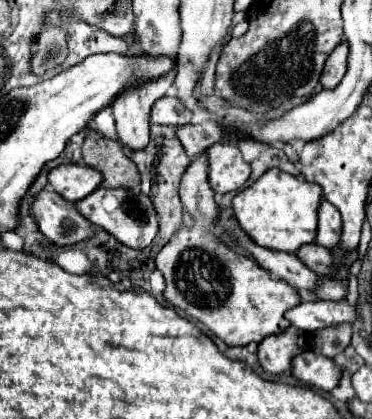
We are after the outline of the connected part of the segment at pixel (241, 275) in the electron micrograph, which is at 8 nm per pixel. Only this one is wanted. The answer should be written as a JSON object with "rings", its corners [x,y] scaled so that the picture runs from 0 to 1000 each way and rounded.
{"rings":[[[535,370],[497,408],[481,446],[492,499],[508,508],[519,537],[487,537],[417,613],[422,642],[449,675],[444,714],[508,757],[540,766],[616,828],[675,814],[702,819],[712,804],[755,795],[782,776],[766,766],[766,742],[798,733],[809,709],[788,680],[734,661],[664,609],[632,604],[578,561],[573,542],[589,527],[589,489],[556,432],[551,370]]]}

